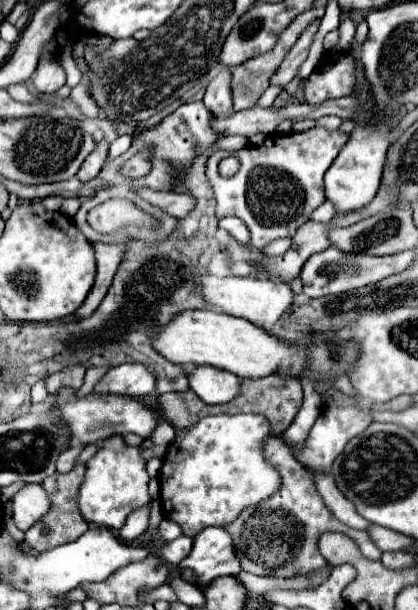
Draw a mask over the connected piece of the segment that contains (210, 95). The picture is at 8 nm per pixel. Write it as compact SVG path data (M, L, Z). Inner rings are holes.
M222 69L210 83L204 95L204 105L214 117L228 117L232 113L232 95L228 87L228 71Z

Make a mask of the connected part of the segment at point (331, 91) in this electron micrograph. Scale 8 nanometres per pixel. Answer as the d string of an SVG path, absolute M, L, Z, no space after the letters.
M338 55L326 71L314 71L304 81L304 99L308 105L320 105L328 99L346 97L356 91L356 59Z

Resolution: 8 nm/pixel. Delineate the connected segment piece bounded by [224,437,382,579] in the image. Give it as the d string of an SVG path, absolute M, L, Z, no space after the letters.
M278 437L266 439L264 457L282 477L280 491L260 501L258 505L242 509L242 513L232 523L224 525L224 529L230 533L234 541L234 551L242 571L248 571L254 575L292 579L302 575L306 577L306 575L312 575L314 571L330 567L328 561L318 551L318 539L326 531L348 535L350 539L358 543L358 549L362 551L364 557L380 559L382 551L368 539L366 531L354 531L350 527L344 527L342 523L336 523L332 515L328 515L324 501L320 499L320 495L316 495L312 477L294 459L292 451Z

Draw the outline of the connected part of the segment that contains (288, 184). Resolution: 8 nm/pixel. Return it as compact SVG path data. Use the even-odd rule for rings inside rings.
M314 127L310 131L304 133L276 133L276 135L268 135L264 139L262 145L254 147L254 145L246 145L240 151L214 151L208 161L206 161L206 177L208 183L214 191L216 197L216 217L240 217L252 235L252 245L256 249L264 247L266 243L278 239L278 237L292 237L296 233L296 229L308 221L308 215L320 205L324 203L324 191L322 191L322 177L328 171L328 167L332 165L332 161L336 159L336 155L340 153L340 149L346 145L346 141L350 139L348 133L344 131L330 131L326 127ZM228 155L236 155L240 159L240 171L228 179L218 175L218 163L220 159L228 157Z

